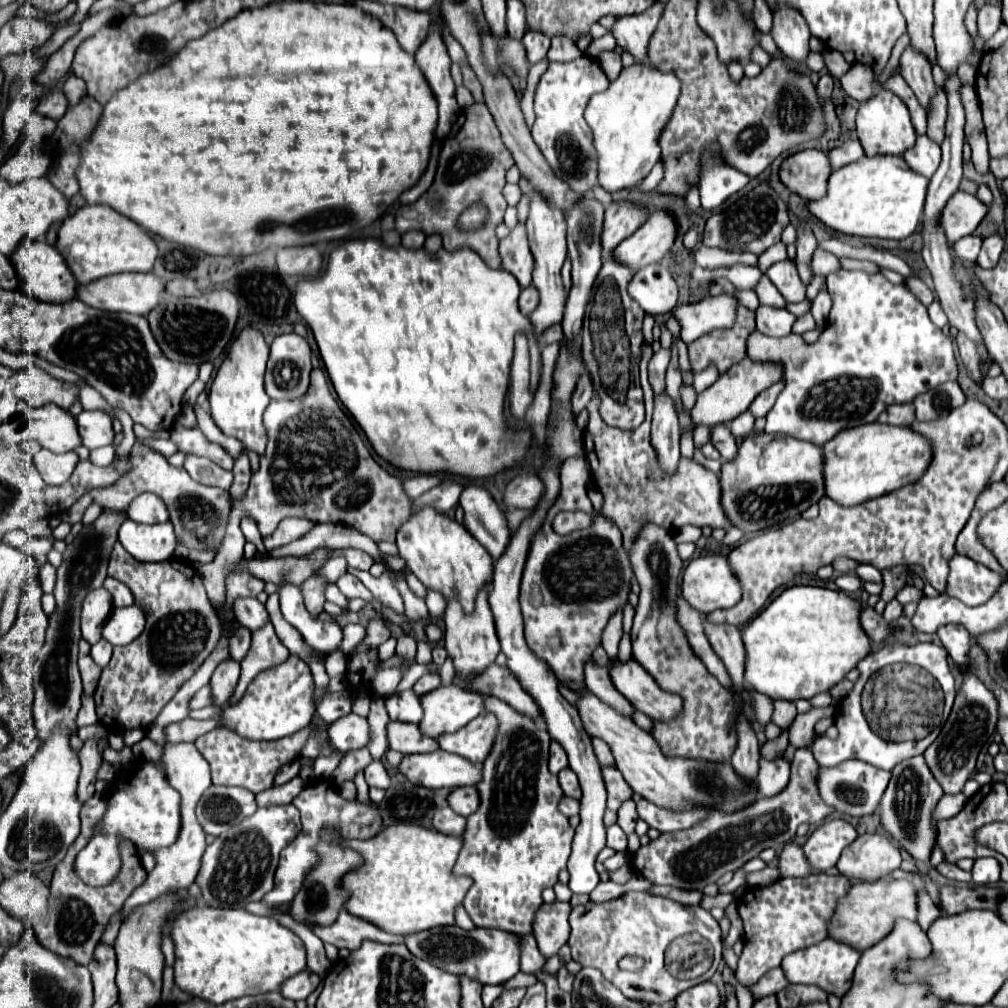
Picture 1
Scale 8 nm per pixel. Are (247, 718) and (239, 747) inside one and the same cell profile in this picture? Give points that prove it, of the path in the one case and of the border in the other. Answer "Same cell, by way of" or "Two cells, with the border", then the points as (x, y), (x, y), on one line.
Two cells, with the border (194, 743), (198, 736), (215, 729), (233, 730), (242, 738), (248, 738), (251, 741), (278, 741), (280, 738), (290, 737), (292, 734), (310, 727)

